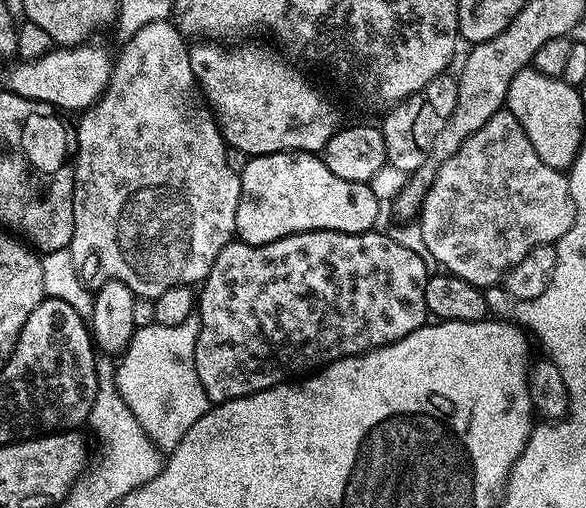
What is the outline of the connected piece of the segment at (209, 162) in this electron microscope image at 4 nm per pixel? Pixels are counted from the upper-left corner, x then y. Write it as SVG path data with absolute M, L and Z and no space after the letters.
M164 19L151 21L151 25L143 25L139 33L128 36L124 40L125 48L121 56L116 56L113 75L105 86L105 91L96 104L80 116L81 124L75 127L75 162L73 164L73 208L75 209L75 233L69 242L68 251L75 261L77 275L90 288L102 287L107 281L118 279L123 281L133 291L133 294L143 299L157 299L159 293L167 293L175 285L200 284L215 265L215 257L228 244L234 242L237 234L235 213L239 209L241 196L241 176L227 165L226 141L217 128L213 112L209 110L204 95L195 81L195 73L191 73L190 44L182 35L176 22Z

